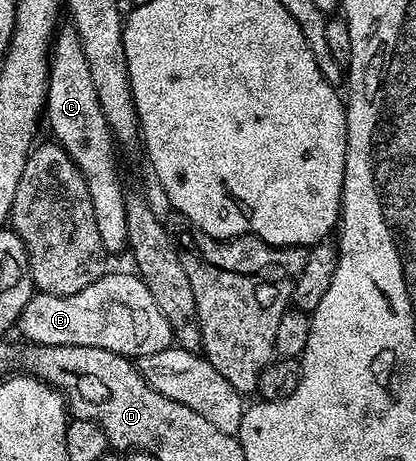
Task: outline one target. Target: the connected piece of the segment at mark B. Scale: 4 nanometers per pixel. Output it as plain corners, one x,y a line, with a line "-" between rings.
108,271
106,276
97,278
93,286
85,286
85,290
77,290
77,294
58,296
48,292
36,291
25,310
19,316
18,331
23,331
24,341
45,346
97,346
101,350
116,352
128,358
138,358
157,354
157,350
172,347
173,333
169,322
165,322
165,314
157,310
157,302
153,302
153,294
149,294
149,286
134,271

